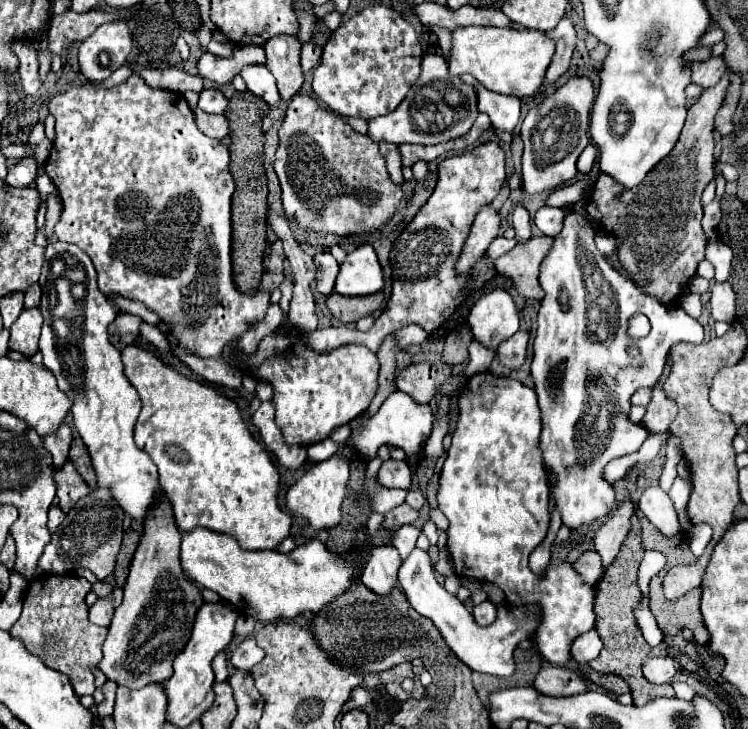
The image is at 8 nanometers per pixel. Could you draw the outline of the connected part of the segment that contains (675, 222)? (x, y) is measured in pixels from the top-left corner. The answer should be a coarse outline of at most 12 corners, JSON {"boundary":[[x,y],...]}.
{"boundary":[[728,69],[688,109],[674,151],[592,201],[632,281],[666,305],[704,259],[700,197]]}

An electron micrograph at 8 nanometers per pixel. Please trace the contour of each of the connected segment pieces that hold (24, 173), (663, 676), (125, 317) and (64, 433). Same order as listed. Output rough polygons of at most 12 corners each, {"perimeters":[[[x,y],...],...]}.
{"perimeters":[[[34,159],[8,169],[6,183],[26,187],[38,175]],[[670,657],[646,659],[642,673],[650,683],[668,683],[677,668]],[[120,313],[108,327],[110,343],[124,349],[140,335],[140,317]],[[60,425],[44,437],[44,447],[54,457],[54,469],[66,463],[72,429]]]}

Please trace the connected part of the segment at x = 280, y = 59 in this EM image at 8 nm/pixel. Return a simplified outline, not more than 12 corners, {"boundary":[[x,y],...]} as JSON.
{"boundary":[[276,35],[264,45],[266,67],[280,99],[290,101],[304,81],[300,41]]}

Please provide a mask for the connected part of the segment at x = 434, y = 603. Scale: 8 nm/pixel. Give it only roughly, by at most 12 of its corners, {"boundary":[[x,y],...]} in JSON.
{"boundary":[[414,549],[398,581],[472,671],[510,677],[538,607],[500,607],[480,627]]}

